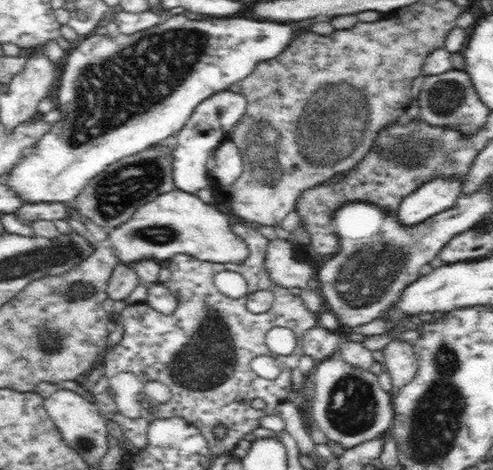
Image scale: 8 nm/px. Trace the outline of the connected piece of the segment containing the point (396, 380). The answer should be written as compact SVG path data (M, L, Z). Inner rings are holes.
M392 340L381 351L384 356L382 366L390 374L394 386L402 388L414 378L418 363L412 342Z

